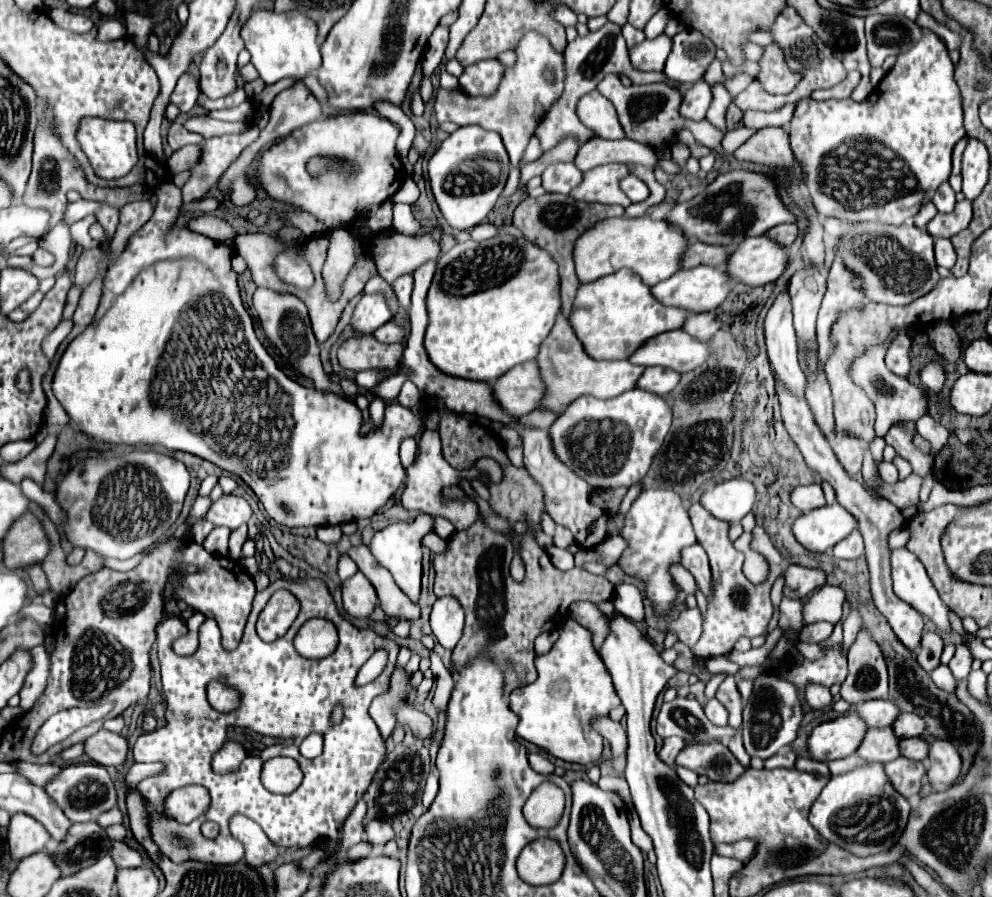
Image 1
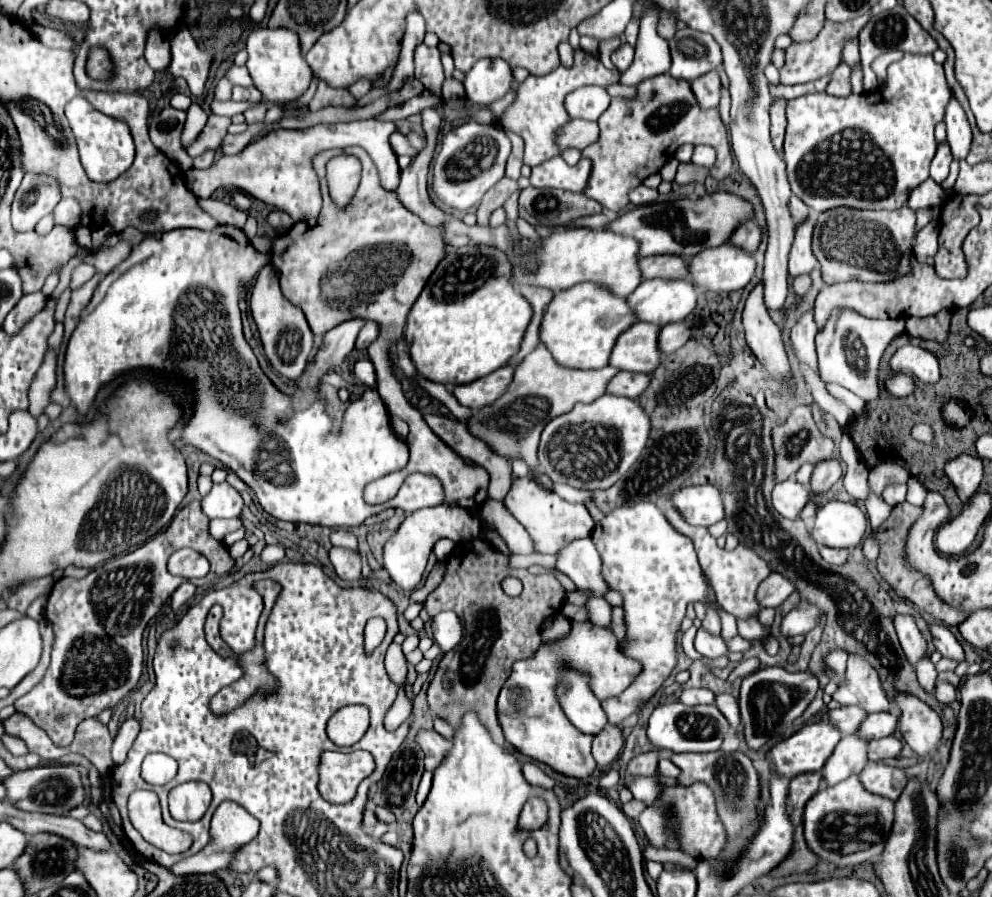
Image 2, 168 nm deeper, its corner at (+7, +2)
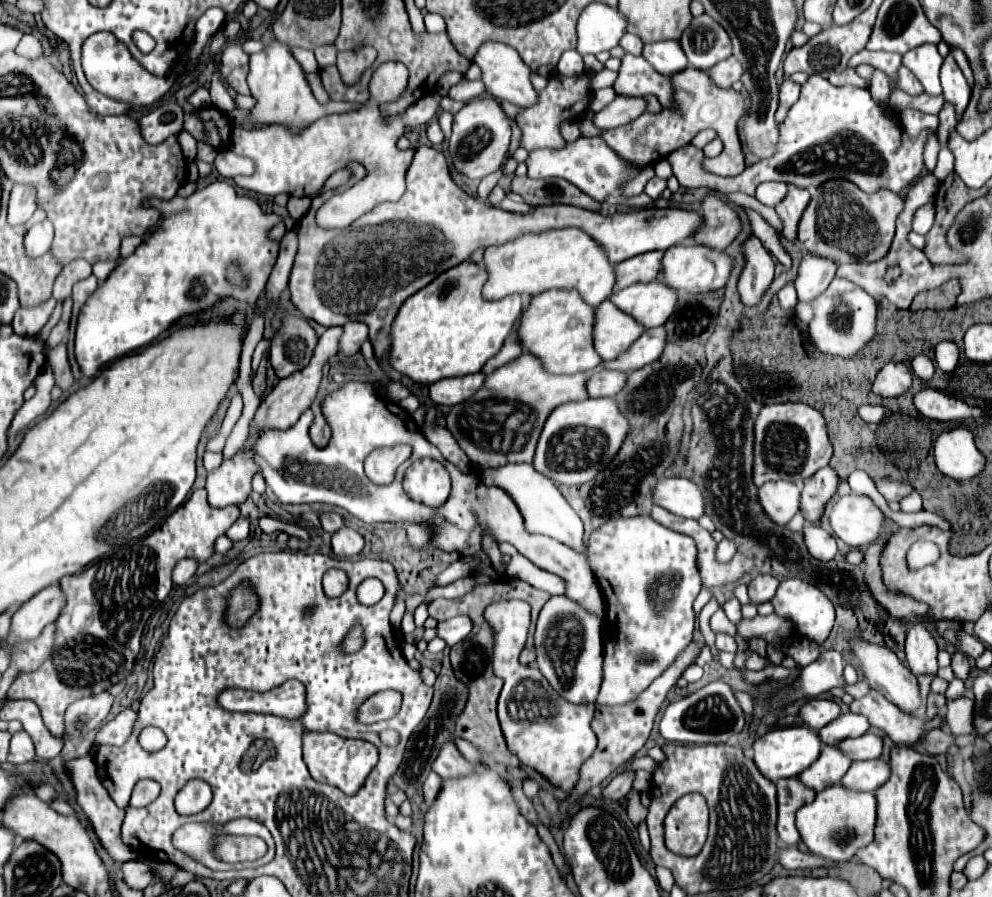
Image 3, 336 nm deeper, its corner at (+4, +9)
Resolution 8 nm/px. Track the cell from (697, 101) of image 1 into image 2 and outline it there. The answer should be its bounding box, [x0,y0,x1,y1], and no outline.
[689,71,721,109]

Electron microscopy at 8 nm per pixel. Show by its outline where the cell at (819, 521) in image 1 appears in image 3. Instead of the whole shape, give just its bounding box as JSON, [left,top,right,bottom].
[830,496,886,548]

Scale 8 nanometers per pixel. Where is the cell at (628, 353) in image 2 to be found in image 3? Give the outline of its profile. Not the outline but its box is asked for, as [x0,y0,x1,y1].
[592,300,644,360]

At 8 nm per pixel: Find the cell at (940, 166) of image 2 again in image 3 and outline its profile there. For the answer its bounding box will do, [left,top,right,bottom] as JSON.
[938,104,958,146]

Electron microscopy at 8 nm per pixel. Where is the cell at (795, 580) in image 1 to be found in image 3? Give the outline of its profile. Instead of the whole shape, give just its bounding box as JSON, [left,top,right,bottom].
[748,574,780,604]

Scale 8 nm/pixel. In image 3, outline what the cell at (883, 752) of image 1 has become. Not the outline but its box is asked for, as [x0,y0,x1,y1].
[798,746,852,792]

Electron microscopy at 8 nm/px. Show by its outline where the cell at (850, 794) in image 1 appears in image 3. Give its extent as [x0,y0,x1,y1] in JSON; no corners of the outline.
[796,784,876,862]

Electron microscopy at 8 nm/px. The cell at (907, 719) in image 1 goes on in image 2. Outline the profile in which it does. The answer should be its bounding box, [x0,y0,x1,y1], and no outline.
[859,713,899,739]

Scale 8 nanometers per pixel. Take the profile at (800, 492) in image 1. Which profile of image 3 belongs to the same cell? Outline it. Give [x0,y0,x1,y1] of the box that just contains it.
[758,480,800,524]

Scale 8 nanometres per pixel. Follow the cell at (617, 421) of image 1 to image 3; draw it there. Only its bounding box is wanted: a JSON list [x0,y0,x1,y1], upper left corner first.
[532,398,630,484]

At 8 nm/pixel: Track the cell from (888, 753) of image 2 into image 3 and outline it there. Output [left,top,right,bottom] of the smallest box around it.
[840,732,882,760]

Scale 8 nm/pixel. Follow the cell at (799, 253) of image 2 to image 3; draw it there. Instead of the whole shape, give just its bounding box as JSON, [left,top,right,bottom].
[776,184,810,240]

